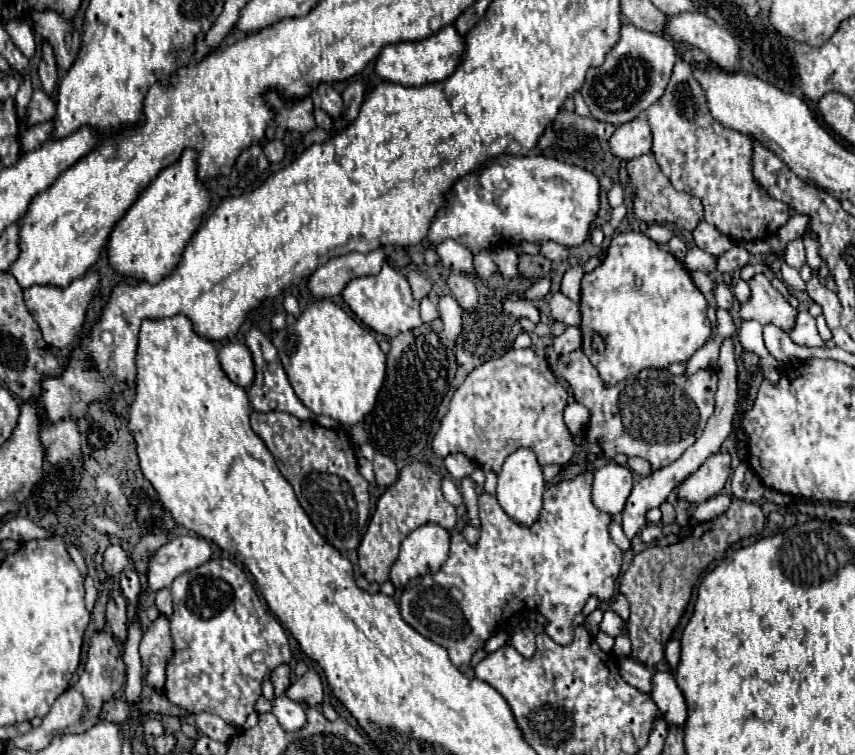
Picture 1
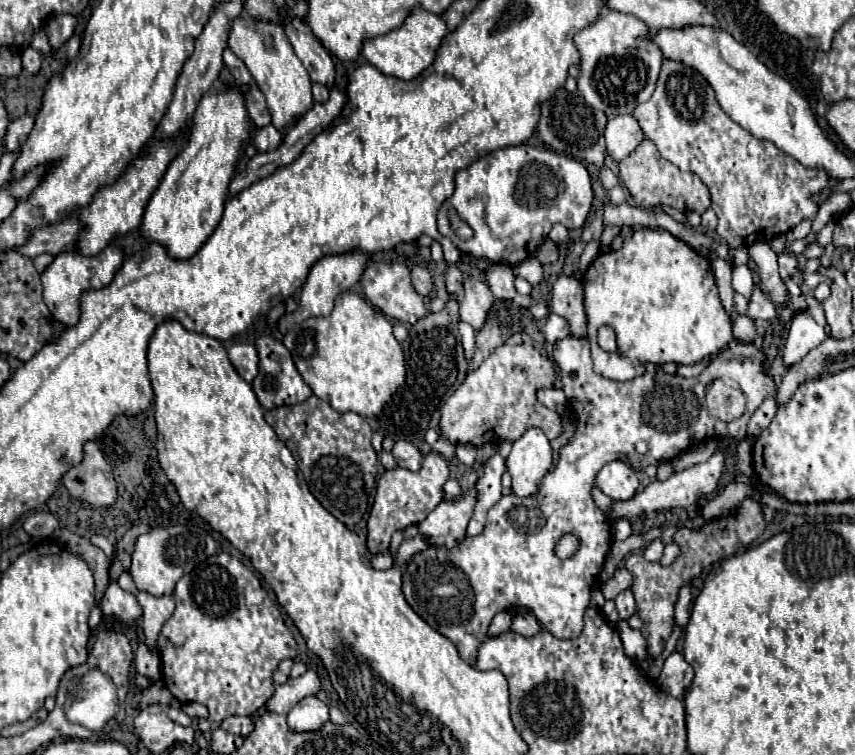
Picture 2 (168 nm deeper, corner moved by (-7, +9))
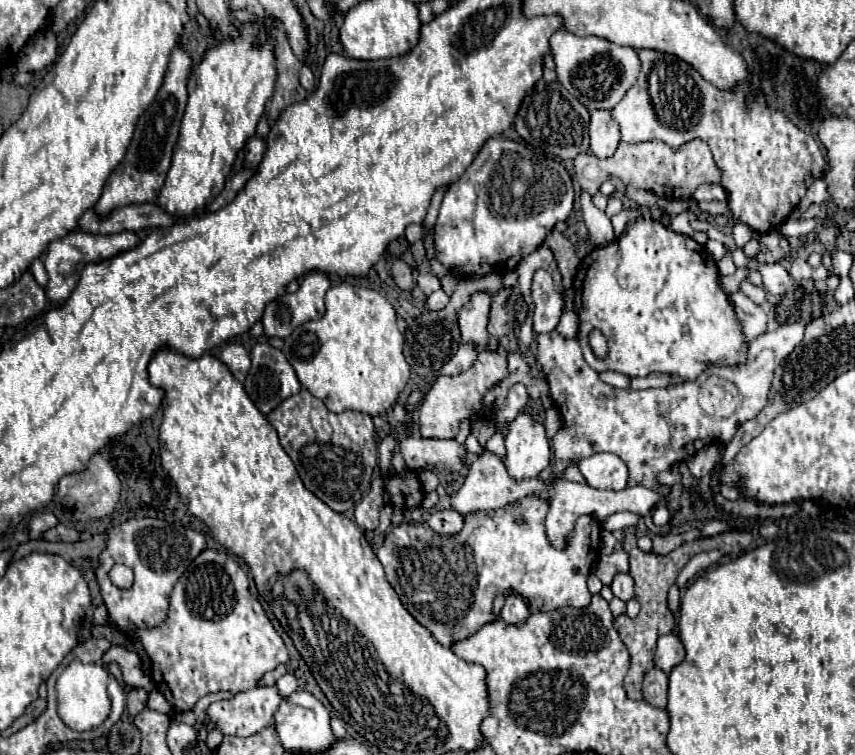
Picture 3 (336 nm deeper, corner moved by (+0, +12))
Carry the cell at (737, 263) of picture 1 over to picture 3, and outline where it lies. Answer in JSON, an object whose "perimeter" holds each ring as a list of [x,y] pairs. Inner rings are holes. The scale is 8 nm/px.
{"perimeter":[[[737,268],[737,272],[733,274],[733,276],[719,276],[719,284],[721,284],[721,288],[727,292],[727,294],[733,294],[737,288],[739,288],[739,282],[741,282],[741,278],[745,278],[747,276],[747,268]]]}

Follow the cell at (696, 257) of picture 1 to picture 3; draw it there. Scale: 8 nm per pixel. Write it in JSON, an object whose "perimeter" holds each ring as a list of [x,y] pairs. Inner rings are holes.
{"perimeter":[[[639,50],[641,58],[641,72],[637,84],[625,94],[625,98],[611,110],[613,118],[621,126],[621,140],[627,144],[637,142],[665,142],[673,150],[679,150],[683,144],[699,138],[707,142],[713,152],[713,160],[721,170],[721,186],[727,194],[727,214],[713,216],[717,226],[733,228],[735,224],[745,224],[753,232],[767,234],[777,230],[791,212],[803,200],[809,184],[823,176],[825,172],[825,156],[819,150],[813,136],[801,132],[783,112],[771,110],[763,104],[751,102],[749,106],[743,104],[743,86],[737,86],[733,92],[723,92],[713,88],[709,82],[701,78],[695,68],[687,68],[687,62],[679,60],[677,56],[663,54],[657,50]],[[653,84],[659,88],[659,100],[653,100],[651,90]]]}

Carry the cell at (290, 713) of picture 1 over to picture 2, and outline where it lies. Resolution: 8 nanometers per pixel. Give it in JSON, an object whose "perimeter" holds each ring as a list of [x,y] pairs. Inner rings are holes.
{"perimeter":[[[304,697],[290,713],[288,713],[288,727],[290,731],[304,733],[304,731],[318,731],[328,723],[328,707],[318,697]]]}

